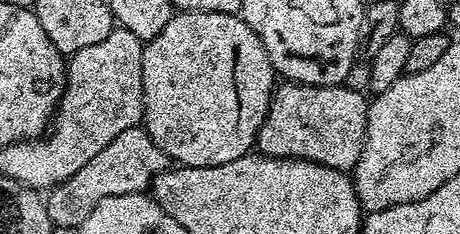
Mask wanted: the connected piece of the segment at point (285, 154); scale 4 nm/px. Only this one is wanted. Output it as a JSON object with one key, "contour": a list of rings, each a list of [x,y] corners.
{"contour":[[[282,82],[275,87],[274,95],[270,98],[270,109],[258,131],[256,148],[264,156],[311,160],[317,164],[328,166],[332,170],[350,174],[360,162],[360,154],[364,150],[366,141],[367,126],[368,100],[363,93],[348,90],[337,84],[312,86],[311,84]]]}

